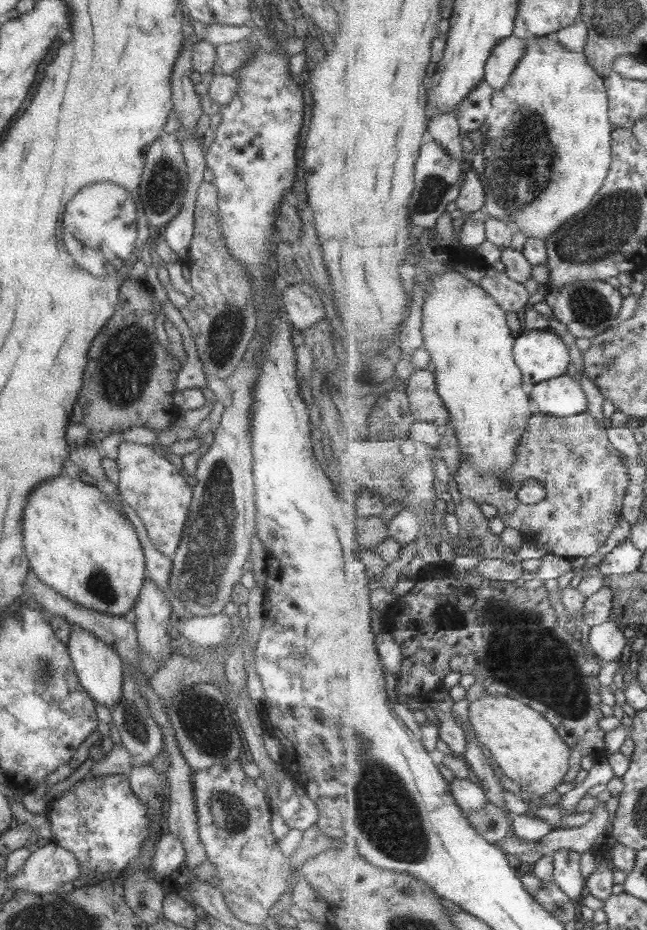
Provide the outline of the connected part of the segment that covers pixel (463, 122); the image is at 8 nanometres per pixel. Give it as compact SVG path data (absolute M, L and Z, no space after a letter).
M483 79L458 104L458 120L462 131L481 130L486 126L487 116L495 107L492 102L494 91L489 81Z

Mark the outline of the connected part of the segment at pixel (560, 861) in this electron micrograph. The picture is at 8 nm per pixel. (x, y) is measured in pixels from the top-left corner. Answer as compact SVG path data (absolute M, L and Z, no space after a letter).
M561 848L553 857L554 880L565 894L579 903L587 891L587 880L581 869L581 853Z

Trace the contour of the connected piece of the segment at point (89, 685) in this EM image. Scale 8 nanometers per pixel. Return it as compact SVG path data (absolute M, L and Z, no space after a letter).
M76 626L70 630L66 647L79 684L85 692L89 693L96 704L107 708L115 704L121 696L122 658L110 647L110 644L99 640L88 630Z

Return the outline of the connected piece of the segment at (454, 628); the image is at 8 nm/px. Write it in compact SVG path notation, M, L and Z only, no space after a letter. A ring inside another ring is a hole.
M445 562L426 566L414 581L412 590L405 595L396 596L389 616L378 623L379 628L387 624L395 640L401 644L403 656L411 656L402 662L398 694L413 696L419 700L431 690L437 690L443 684L445 674L451 674L451 671L472 674L484 686L486 694L513 697L548 717L571 749L571 767L563 781L575 782L581 772L581 760L585 756L597 759L605 748L605 731L600 727L601 720L606 717L599 694L601 660L591 648L588 650L581 645L577 634L571 635L565 631L565 625L561 626L561 616L555 616L550 610L548 589L531 591L530 588L521 587L521 584L485 578L477 570L462 568L455 571L451 563ZM403 620L407 620L409 630L421 633L401 634L399 624L403 624Z

